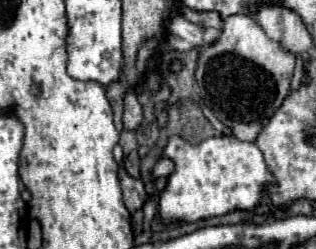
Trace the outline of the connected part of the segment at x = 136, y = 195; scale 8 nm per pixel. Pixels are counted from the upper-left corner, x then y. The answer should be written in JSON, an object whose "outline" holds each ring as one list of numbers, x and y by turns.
{"outline":[[117,144,113,148,113,156,119,164,119,182,121,182,121,190,123,190,123,202,127,206,127,210,133,214,135,210,141,210,143,204,149,200,149,194,145,190,145,184,141,178,133,178,129,176,129,172,123,166,123,150]]}

